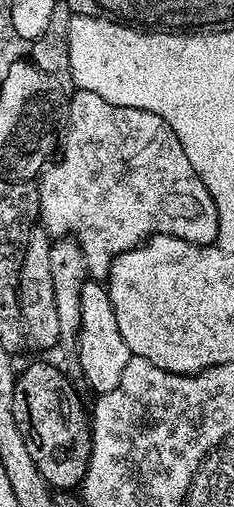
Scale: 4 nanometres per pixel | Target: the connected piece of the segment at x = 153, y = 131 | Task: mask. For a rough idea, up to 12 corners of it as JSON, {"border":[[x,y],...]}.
{"border":[[78,90],[39,179],[93,279],[152,236],[217,241],[172,126]]}

